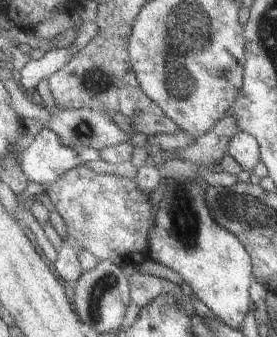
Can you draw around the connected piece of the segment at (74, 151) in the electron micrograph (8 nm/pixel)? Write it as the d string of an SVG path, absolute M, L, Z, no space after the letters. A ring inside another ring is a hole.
M44 127L42 132L27 142L21 153L21 157L22 168L28 174L28 178L34 182L46 184L49 188L73 168L85 165L90 160L102 159L102 153L101 150L88 148L88 146L70 146L70 144L64 144L64 140L60 138L58 132Z

